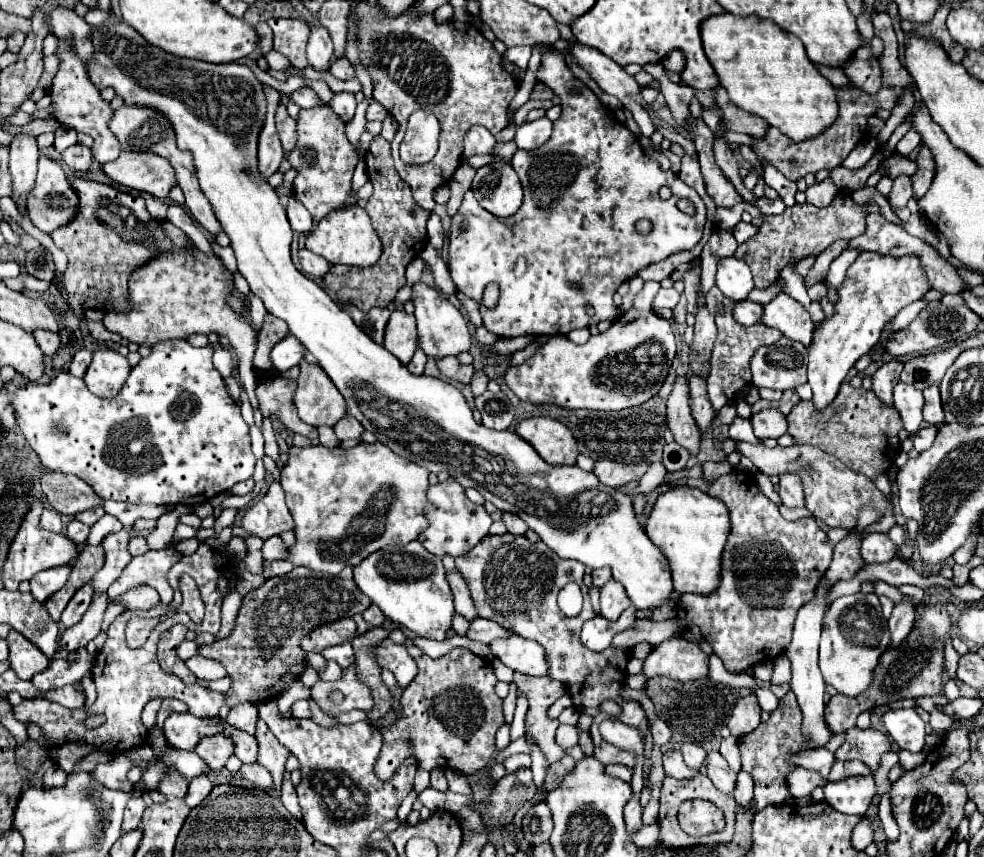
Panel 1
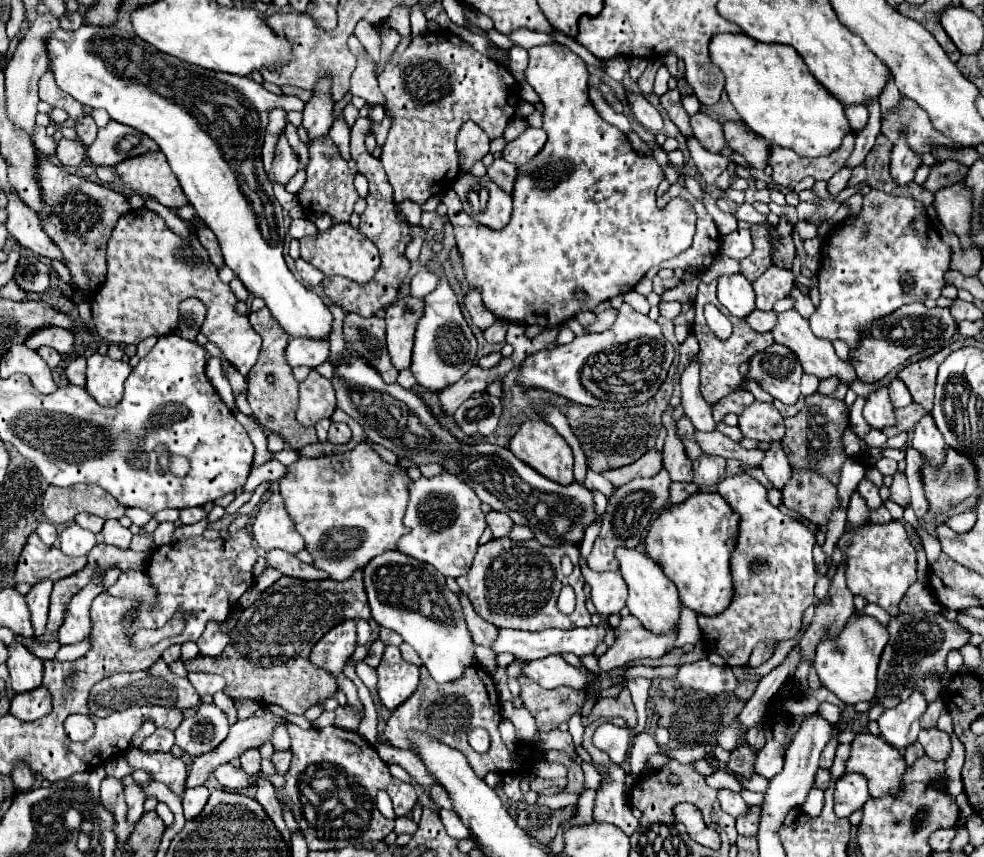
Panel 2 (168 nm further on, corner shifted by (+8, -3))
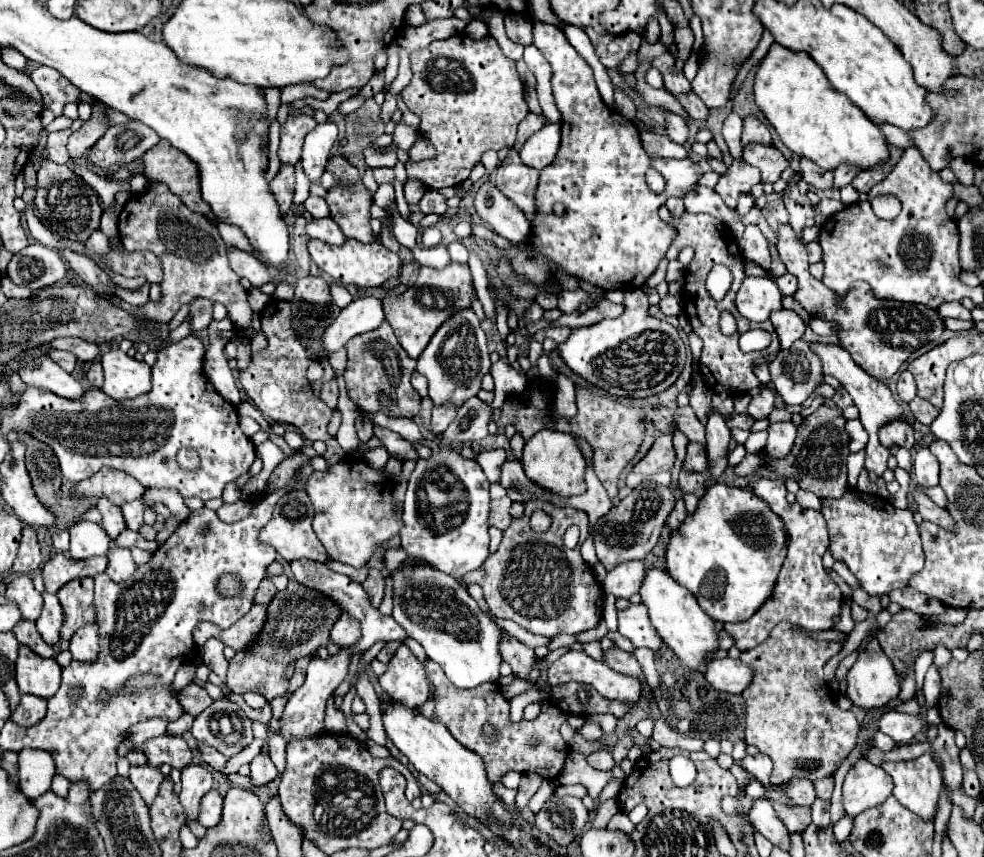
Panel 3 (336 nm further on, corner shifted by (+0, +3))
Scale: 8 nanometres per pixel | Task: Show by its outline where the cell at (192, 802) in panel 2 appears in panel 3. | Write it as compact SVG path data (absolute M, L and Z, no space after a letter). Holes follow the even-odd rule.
M210 790L202 796L200 800L200 814L198 814L198 822L204 828L216 826L220 822L220 814L222 814L222 796L218 790Z

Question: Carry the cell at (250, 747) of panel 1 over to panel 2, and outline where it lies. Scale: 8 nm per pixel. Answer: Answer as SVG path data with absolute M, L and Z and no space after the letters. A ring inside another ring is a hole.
M248 750L240 756L240 764L242 764L242 770L252 776L256 772L260 772L260 752L258 750Z

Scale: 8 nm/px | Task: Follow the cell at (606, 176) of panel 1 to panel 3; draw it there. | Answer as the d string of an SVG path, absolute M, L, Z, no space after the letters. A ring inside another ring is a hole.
M534 22L534 46L544 54L544 58L552 66L552 94L562 114L562 140L554 162L546 166L540 174L540 182L534 196L536 210L532 218L530 236L526 238L526 242L512 244L510 248L498 248L498 252L500 256L508 258L510 268L518 280L526 280L538 286L550 284L550 280L556 278L556 270L564 270L568 276L584 280L596 288L602 288L604 292L620 288L626 292L642 288L650 274L656 270L658 262L666 256L666 250L678 234L674 228L670 228L666 222L658 218L658 208L670 196L684 196L686 192L690 192L702 176L702 168L692 158L650 158L640 144L640 132L634 126L634 122L624 118L620 112L610 110L602 102L592 68L572 48L572 44L560 30L556 30L550 24ZM652 162L654 168L662 172L666 180L666 188L660 194L654 194L644 180L646 168ZM558 202L566 208L566 212L560 216L552 210Z

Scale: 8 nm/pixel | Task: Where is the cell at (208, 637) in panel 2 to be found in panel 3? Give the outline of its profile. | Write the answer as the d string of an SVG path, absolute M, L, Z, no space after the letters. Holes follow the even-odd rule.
M210 638L206 640L206 644L200 648L204 664L208 664L214 672L221 678L226 677L226 670L228 669L228 661L224 658L222 650L224 650L224 642L220 642L218 638Z

